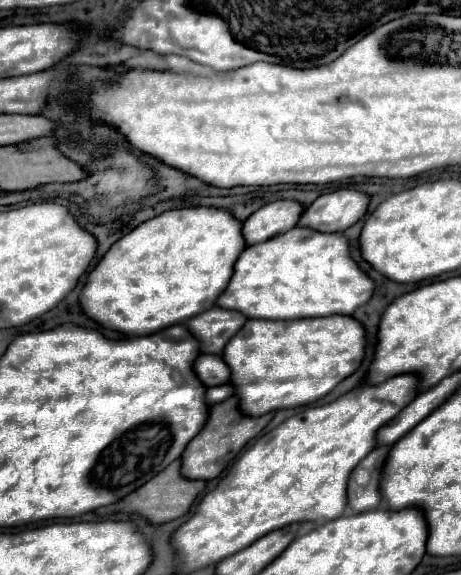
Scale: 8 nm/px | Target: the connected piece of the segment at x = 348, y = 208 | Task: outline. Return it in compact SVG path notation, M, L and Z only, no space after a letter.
M349 188L323 194L303 210L297 226L317 232L343 232L365 216L367 202L365 194Z

